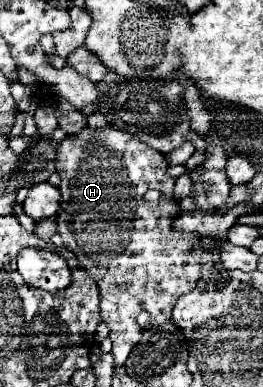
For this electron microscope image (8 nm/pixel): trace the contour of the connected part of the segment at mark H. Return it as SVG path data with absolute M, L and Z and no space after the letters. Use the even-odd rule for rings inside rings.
M106 126L104 130L94 130L94 128L84 128L80 134L74 134L72 138L66 138L58 144L58 158L56 158L56 172L60 174L62 182L60 182L60 194L62 194L62 202L60 202L60 210L58 210L58 224L60 224L60 234L66 238L66 248L70 252L76 254L76 258L80 260L82 268L96 280L98 284L98 290L100 290L100 312L102 312L102 320L108 324L110 328L110 340L112 340L112 354L114 354L114 364L116 366L122 366L130 354L130 350L138 344L140 340L140 334L142 334L142 328L136 324L136 316L140 314L140 310L148 310L150 312L150 324L152 326L160 326L164 322L168 322L172 318L172 308L174 304L178 302L178 298L190 290L194 290L196 286L196 280L200 278L200 264L196 260L192 260L188 256L188 250L192 248L192 244L198 242L198 234L178 234L178 232L172 232L170 226L172 226L172 220L178 216L178 202L172 200L174 196L174 178L170 178L166 174L166 168L168 168L168 162L166 158L150 148L148 144L140 142L136 136L132 136L130 132L122 132L118 128L112 128L112 126ZM146 190L160 190L162 192L162 198L158 202L146 202L144 200L144 192Z

